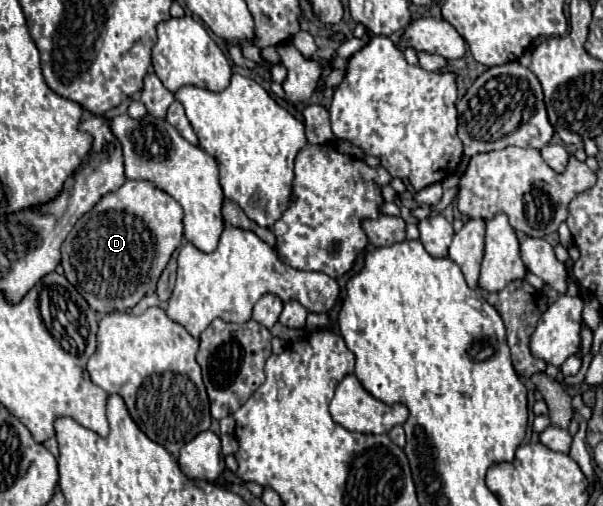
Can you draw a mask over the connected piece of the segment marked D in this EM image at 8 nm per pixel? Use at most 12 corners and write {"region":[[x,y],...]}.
{"region":[[127,180],[73,226],[65,278],[99,314],[155,292],[181,206]]}

